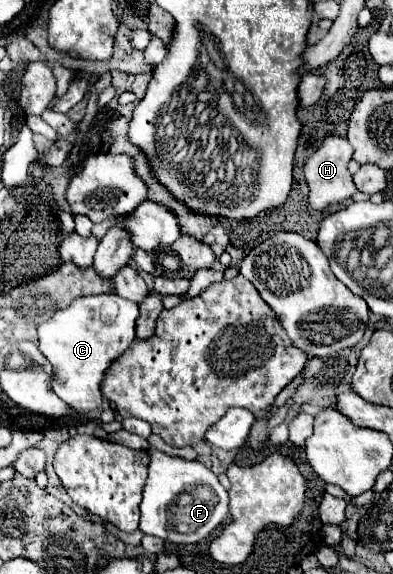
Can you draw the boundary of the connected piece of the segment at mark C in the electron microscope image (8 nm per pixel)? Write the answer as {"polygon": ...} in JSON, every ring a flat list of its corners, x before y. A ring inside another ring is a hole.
{"polygon":[[100,293,72,301,38,327,38,347,54,367,52,389,74,411,92,411,102,405,100,385,104,373,136,339,136,317,138,305,134,301,122,299,116,293]]}

